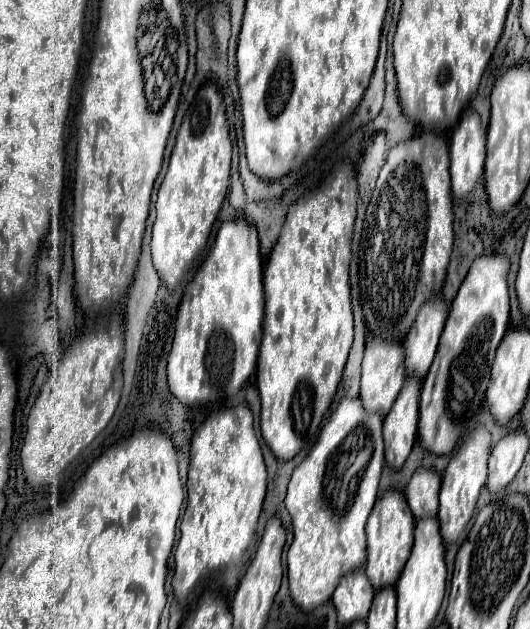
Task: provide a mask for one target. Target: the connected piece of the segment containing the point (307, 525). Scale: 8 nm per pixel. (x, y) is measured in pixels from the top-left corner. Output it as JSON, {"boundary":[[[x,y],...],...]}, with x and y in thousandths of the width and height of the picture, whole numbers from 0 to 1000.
{"boundary":[[[647,633],[613,677],[606,680],[598,703],[591,706],[579,728],[553,747],[553,757],[545,763],[538,804],[553,824],[553,865],[542,878],[542,906],[545,906],[545,941],[553,957],[583,973],[606,960],[613,960],[640,919],[655,913],[658,906],[670,906],[685,900],[689,893],[689,830],[692,820],[711,795],[711,773],[715,757],[723,747],[723,715],[696,715],[689,719],[677,703],[658,703],[655,693],[662,684],[689,665],[689,649],[677,633]]]}

